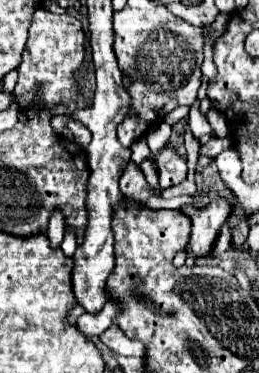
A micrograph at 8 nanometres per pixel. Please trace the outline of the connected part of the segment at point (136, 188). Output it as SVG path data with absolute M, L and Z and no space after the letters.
M129 163L119 179L119 188L125 197L131 197L139 203L145 203L149 197L159 197L161 187L151 187L145 181L145 175L141 169L135 167L135 163Z

